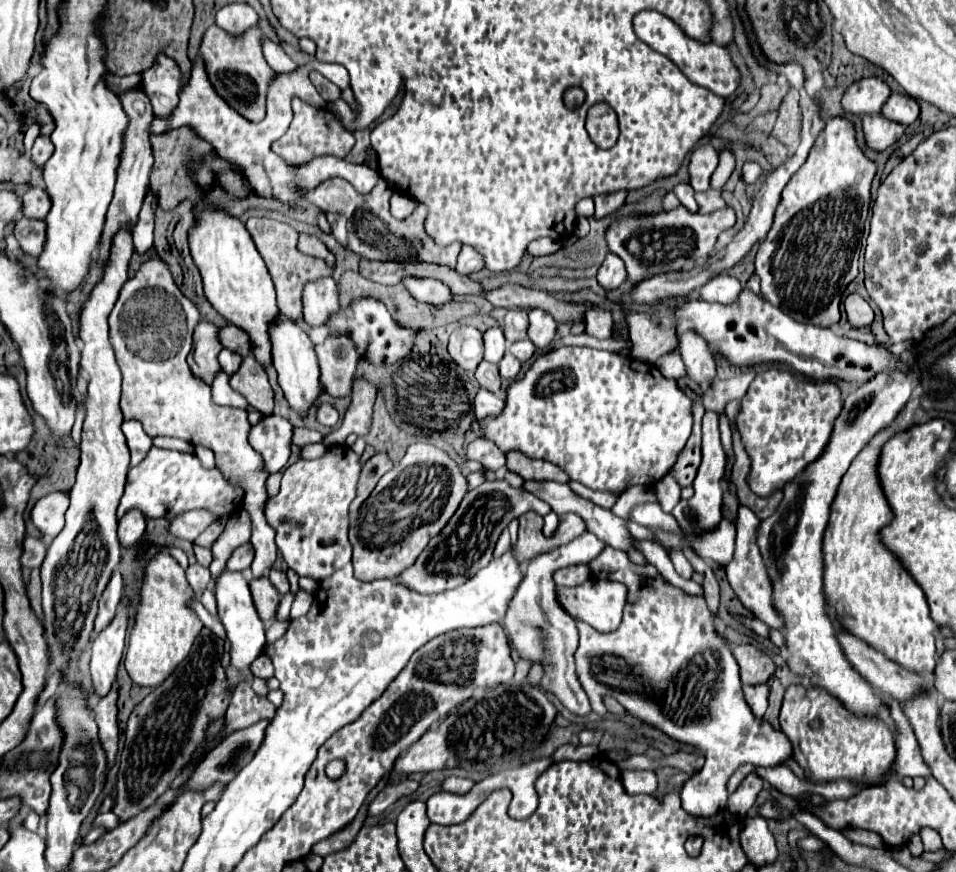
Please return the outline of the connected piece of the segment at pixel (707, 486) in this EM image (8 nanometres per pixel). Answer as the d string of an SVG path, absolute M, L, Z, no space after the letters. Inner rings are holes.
M706 411L702 419L702 463L694 481L694 495L688 501L680 501L674 509L672 515L676 521L690 533L702 533L706 529L712 529L720 523L720 505L722 505L722 477L724 477L724 465L726 465L726 455L720 443L720 431L718 431L718 415L712 411Z

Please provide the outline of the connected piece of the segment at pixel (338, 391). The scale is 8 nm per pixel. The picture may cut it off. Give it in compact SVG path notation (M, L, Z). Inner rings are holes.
M328 337L322 345L314 347L316 357L318 357L318 365L320 365L320 385L322 389L332 395L332 397L346 397L350 395L350 383L352 383L352 375L356 371L356 363L358 363L358 353L352 345L352 341L348 337Z

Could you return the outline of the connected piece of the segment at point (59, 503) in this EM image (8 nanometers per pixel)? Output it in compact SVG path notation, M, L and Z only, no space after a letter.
M56 491L38 499L30 511L30 519L34 527L46 537L48 535L56 537L56 533L60 533L64 527L64 513L68 509L68 503L70 501L62 491Z

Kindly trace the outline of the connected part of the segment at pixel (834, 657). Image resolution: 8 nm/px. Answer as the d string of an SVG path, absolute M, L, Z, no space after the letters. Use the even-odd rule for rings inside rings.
M900 371L882 373L882 375L870 379L868 383L860 385L854 393L846 395L842 399L842 411L840 411L840 417L836 417L836 421L834 421L834 431L832 431L828 445L824 447L824 453L812 465L806 465L792 481L788 481L788 485L784 485L784 489L782 489L784 495L782 495L780 505L776 507L772 517L760 521L760 529L756 531L756 545L760 545L760 553L764 557L764 567L772 581L772 605L784 621L782 631L784 631L784 641L786 641L784 649L786 649L788 669L798 677L806 677L812 687L826 689L856 717L882 719L888 715L886 715L884 701L878 699L872 685L868 685L868 681L864 681L864 677L860 677L860 673L850 665L850 661L844 657L844 651L840 649L840 643L838 643L836 631L834 631L834 623L828 615L824 593L822 593L822 549L820 549L820 545L822 545L822 535L824 535L824 529L828 523L830 505L834 501L836 489L838 489L844 473L848 471L852 459L866 447L866 443L870 443L870 439L876 433L880 433L882 429L888 429L892 425L896 415L904 409L916 383L918 383L916 371L906 373L906 375Z

